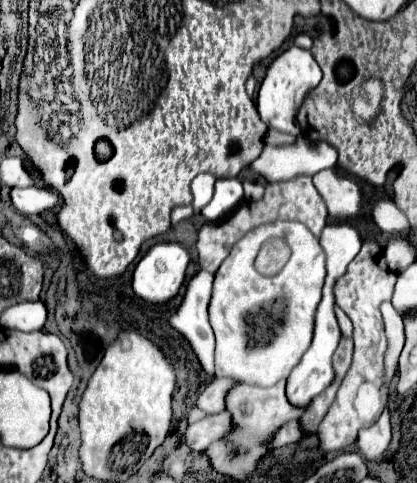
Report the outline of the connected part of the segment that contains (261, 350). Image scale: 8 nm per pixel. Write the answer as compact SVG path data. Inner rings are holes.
M271 222L249 230L237 240L231 254L215 272L209 304L209 320L216 340L213 378L223 376L263 388L287 378L311 344L323 280L325 252L301 222ZM269 238L285 238L293 252L285 268L271 278L261 276L253 266L261 244Z

